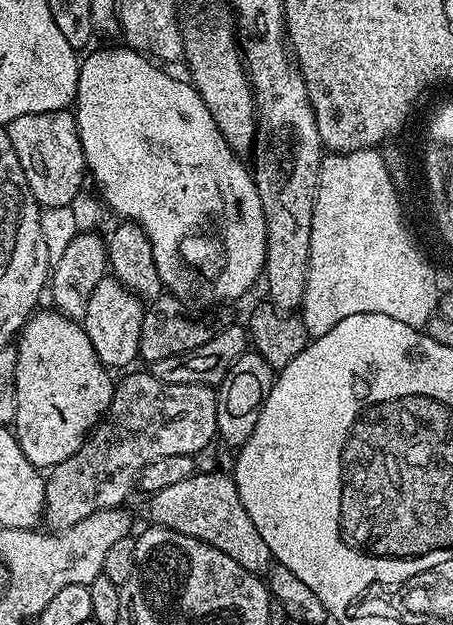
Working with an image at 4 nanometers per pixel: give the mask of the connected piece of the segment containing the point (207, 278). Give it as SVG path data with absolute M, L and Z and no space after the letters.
M121 47L122 49L98 49L95 53L87 52L81 58L78 66L78 95L72 112L78 124L78 138L82 154L86 160L89 176L94 177L98 184L97 192L104 202L105 208L114 213L119 213L119 218L139 225L148 235L152 243L152 259L156 263L156 271L160 271L163 290L173 295L179 301L190 305L218 305L221 301L234 301L241 295L242 289L249 285L259 284L266 267L266 224L264 211L260 207L260 195L254 182L253 172L241 165L239 154L227 143L220 127L212 119L212 111L200 99L198 92L189 80L173 77L165 73L161 64L155 63L147 54L136 49Z

